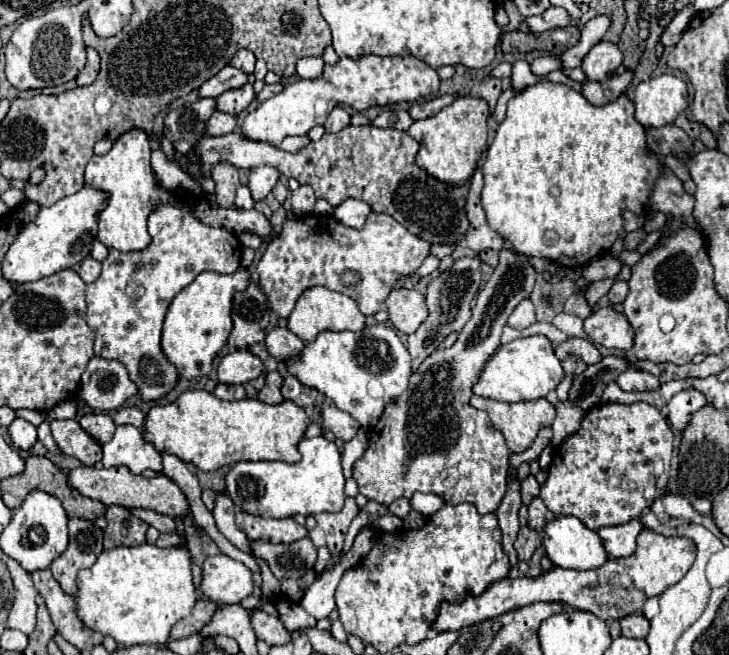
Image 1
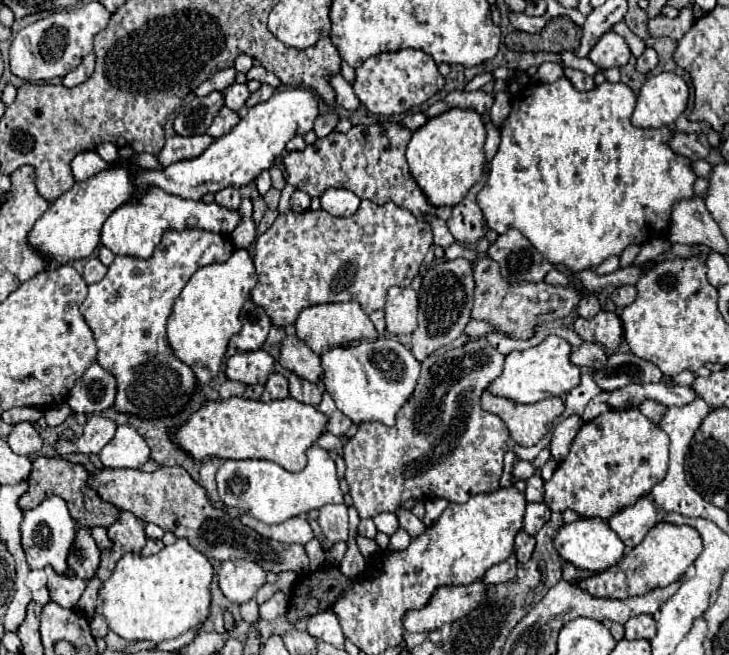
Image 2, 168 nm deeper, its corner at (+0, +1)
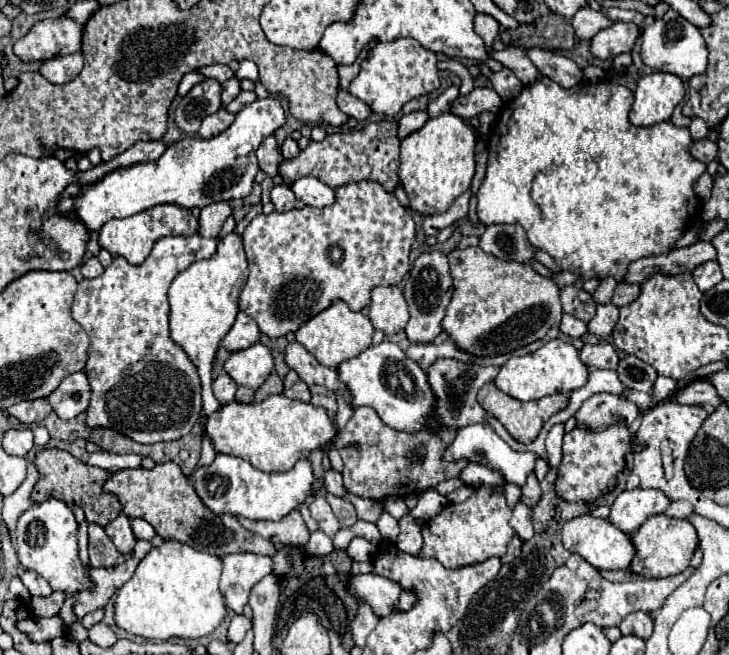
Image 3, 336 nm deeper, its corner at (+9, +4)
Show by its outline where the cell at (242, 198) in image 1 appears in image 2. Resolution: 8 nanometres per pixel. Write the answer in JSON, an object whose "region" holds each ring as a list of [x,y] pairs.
{"region":[[[242,199],[240,205],[240,213],[242,213],[242,221],[240,225],[234,229],[234,233],[230,235],[234,245],[238,249],[248,249],[254,241],[256,241],[256,225],[252,221],[252,201],[250,199]]]}

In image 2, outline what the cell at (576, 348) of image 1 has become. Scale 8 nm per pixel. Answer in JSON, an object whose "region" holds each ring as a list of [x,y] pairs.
{"region":[[[582,343],[578,349],[572,349],[570,361],[576,367],[590,367],[590,369],[602,369],[606,363],[606,353],[596,343]]]}

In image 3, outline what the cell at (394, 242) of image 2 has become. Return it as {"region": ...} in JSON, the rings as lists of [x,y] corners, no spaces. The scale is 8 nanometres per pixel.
{"region":[[[361,180],[361,182],[353,182],[353,184],[345,184],[345,186],[335,188],[335,202],[331,206],[321,208],[321,210],[313,208],[313,206],[305,206],[301,210],[271,212],[269,216],[259,214],[259,216],[255,216],[251,220],[251,224],[245,228],[241,238],[243,238],[247,260],[249,260],[249,278],[247,278],[247,284],[243,286],[241,296],[239,296],[239,310],[245,312],[247,316],[251,316],[257,322],[261,334],[265,334],[269,338],[281,338],[281,336],[285,336],[289,332],[297,332],[307,320],[311,320],[313,316],[317,316],[321,310],[329,308],[337,300],[347,302],[349,308],[357,312],[357,310],[363,310],[369,304],[371,290],[375,286],[395,286],[395,284],[399,284],[403,280],[403,276],[409,272],[409,250],[411,250],[411,244],[415,240],[415,222],[413,222],[409,210],[399,204],[399,200],[395,198],[393,192],[387,192],[379,182]]]}

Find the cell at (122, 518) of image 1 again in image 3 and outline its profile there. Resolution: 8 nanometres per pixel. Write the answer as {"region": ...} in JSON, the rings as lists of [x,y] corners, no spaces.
{"region":[[[119,514],[113,522],[109,522],[105,526],[105,532],[107,536],[111,538],[111,542],[117,546],[117,550],[121,554],[131,554],[133,552],[133,546],[135,546],[135,536],[133,536],[133,530],[131,530],[131,524],[129,524],[129,518],[125,514]]]}

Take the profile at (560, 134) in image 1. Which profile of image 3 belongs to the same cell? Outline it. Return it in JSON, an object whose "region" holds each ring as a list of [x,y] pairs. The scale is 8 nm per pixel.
{"region":[[[543,78],[531,86],[525,86],[523,92],[507,102],[499,114],[499,122],[489,138],[489,162],[487,162],[487,174],[485,180],[477,192],[477,216],[483,224],[521,224],[527,232],[529,242],[535,248],[545,250],[559,266],[561,270],[569,270],[581,280],[599,278],[605,280],[607,276],[613,276],[617,282],[625,280],[627,268],[631,262],[645,258],[645,256],[657,256],[673,250],[675,242],[683,236],[683,232],[701,216],[701,200],[697,198],[693,186],[699,180],[699,176],[705,172],[705,164],[695,160],[691,156],[691,144],[693,138],[687,128],[677,128],[671,122],[661,122],[649,128],[637,128],[629,122],[629,110],[633,102],[633,92],[613,80],[601,80],[597,84],[577,84],[573,88],[561,88],[557,82]]]}

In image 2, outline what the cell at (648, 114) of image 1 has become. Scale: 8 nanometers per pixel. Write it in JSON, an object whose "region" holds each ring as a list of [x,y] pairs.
{"region":[[[660,73],[648,77],[638,93],[632,113],[634,127],[668,127],[686,109],[688,85],[676,73]]]}

